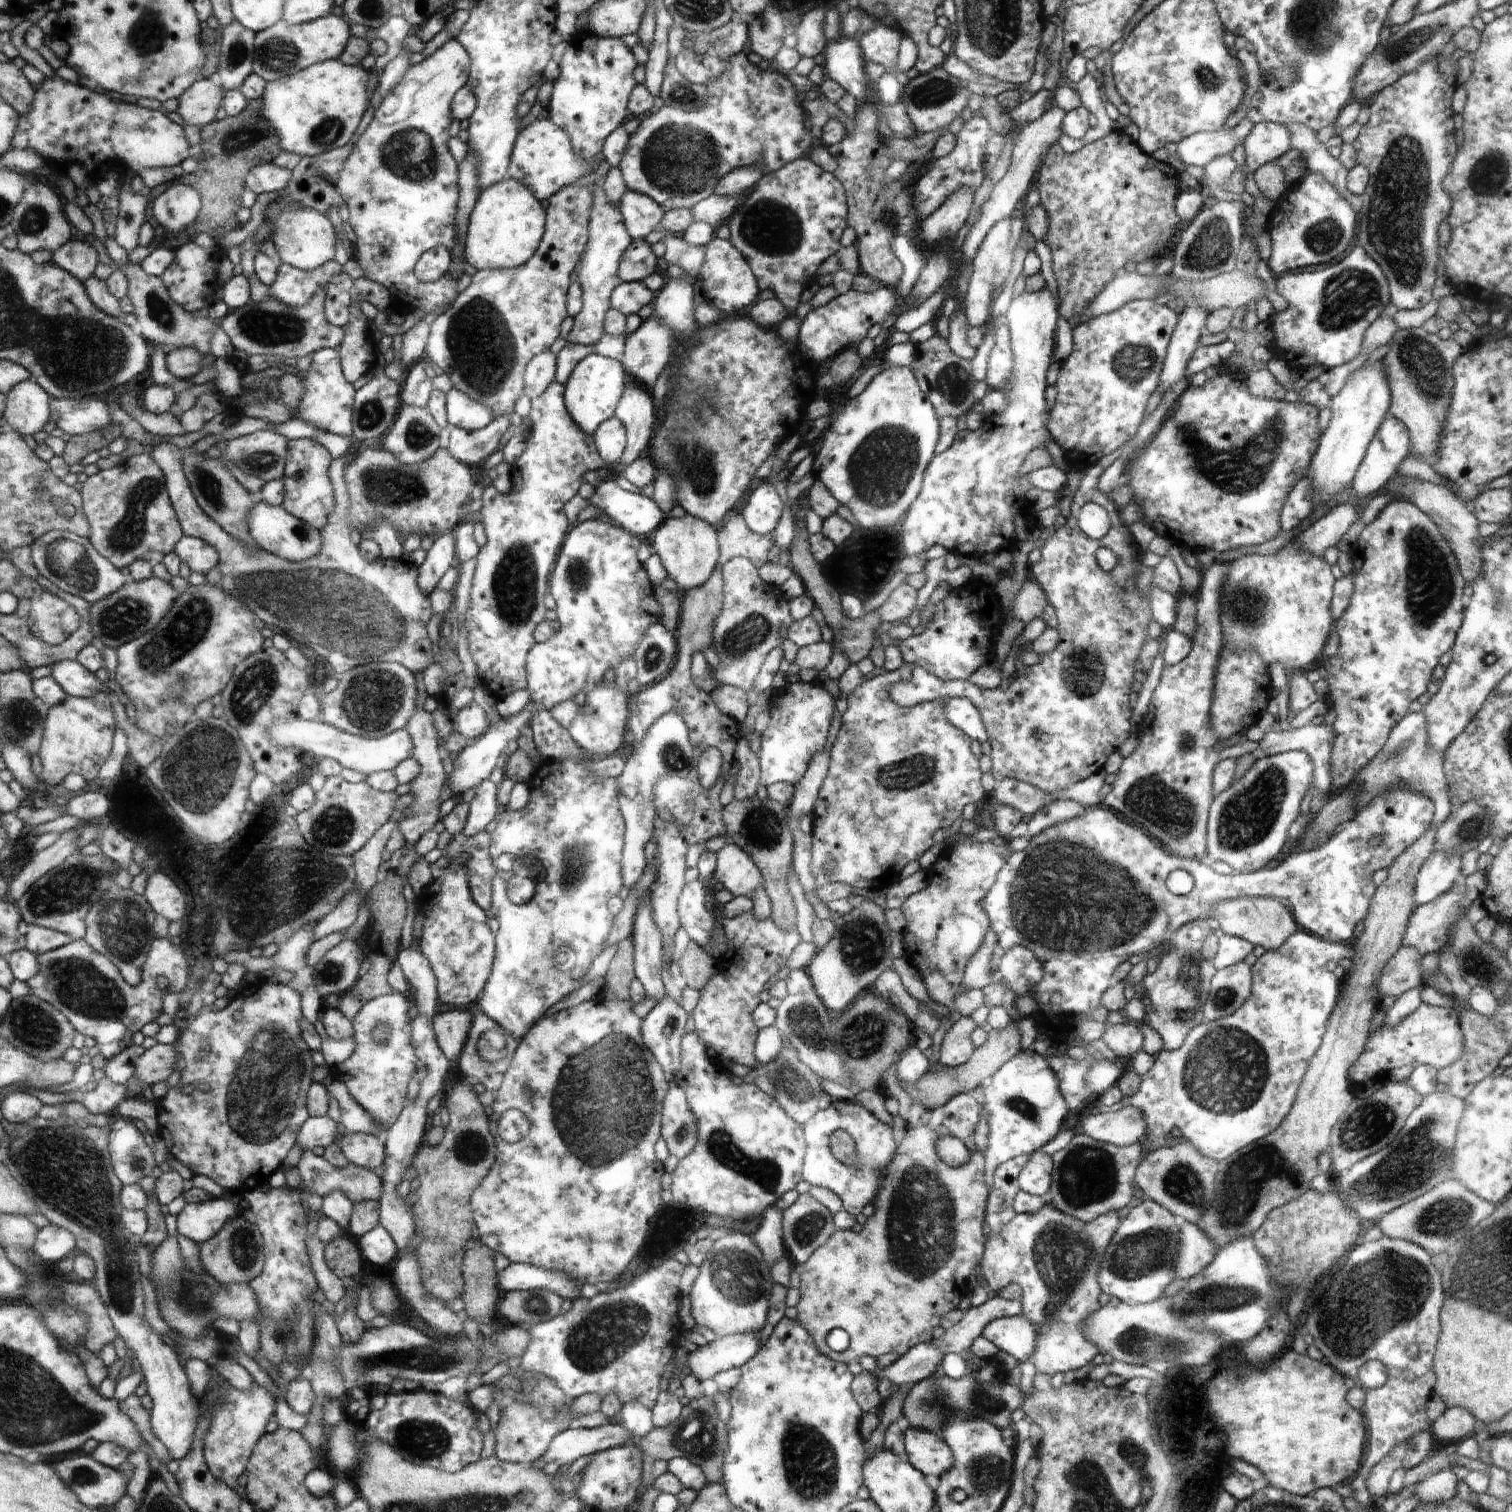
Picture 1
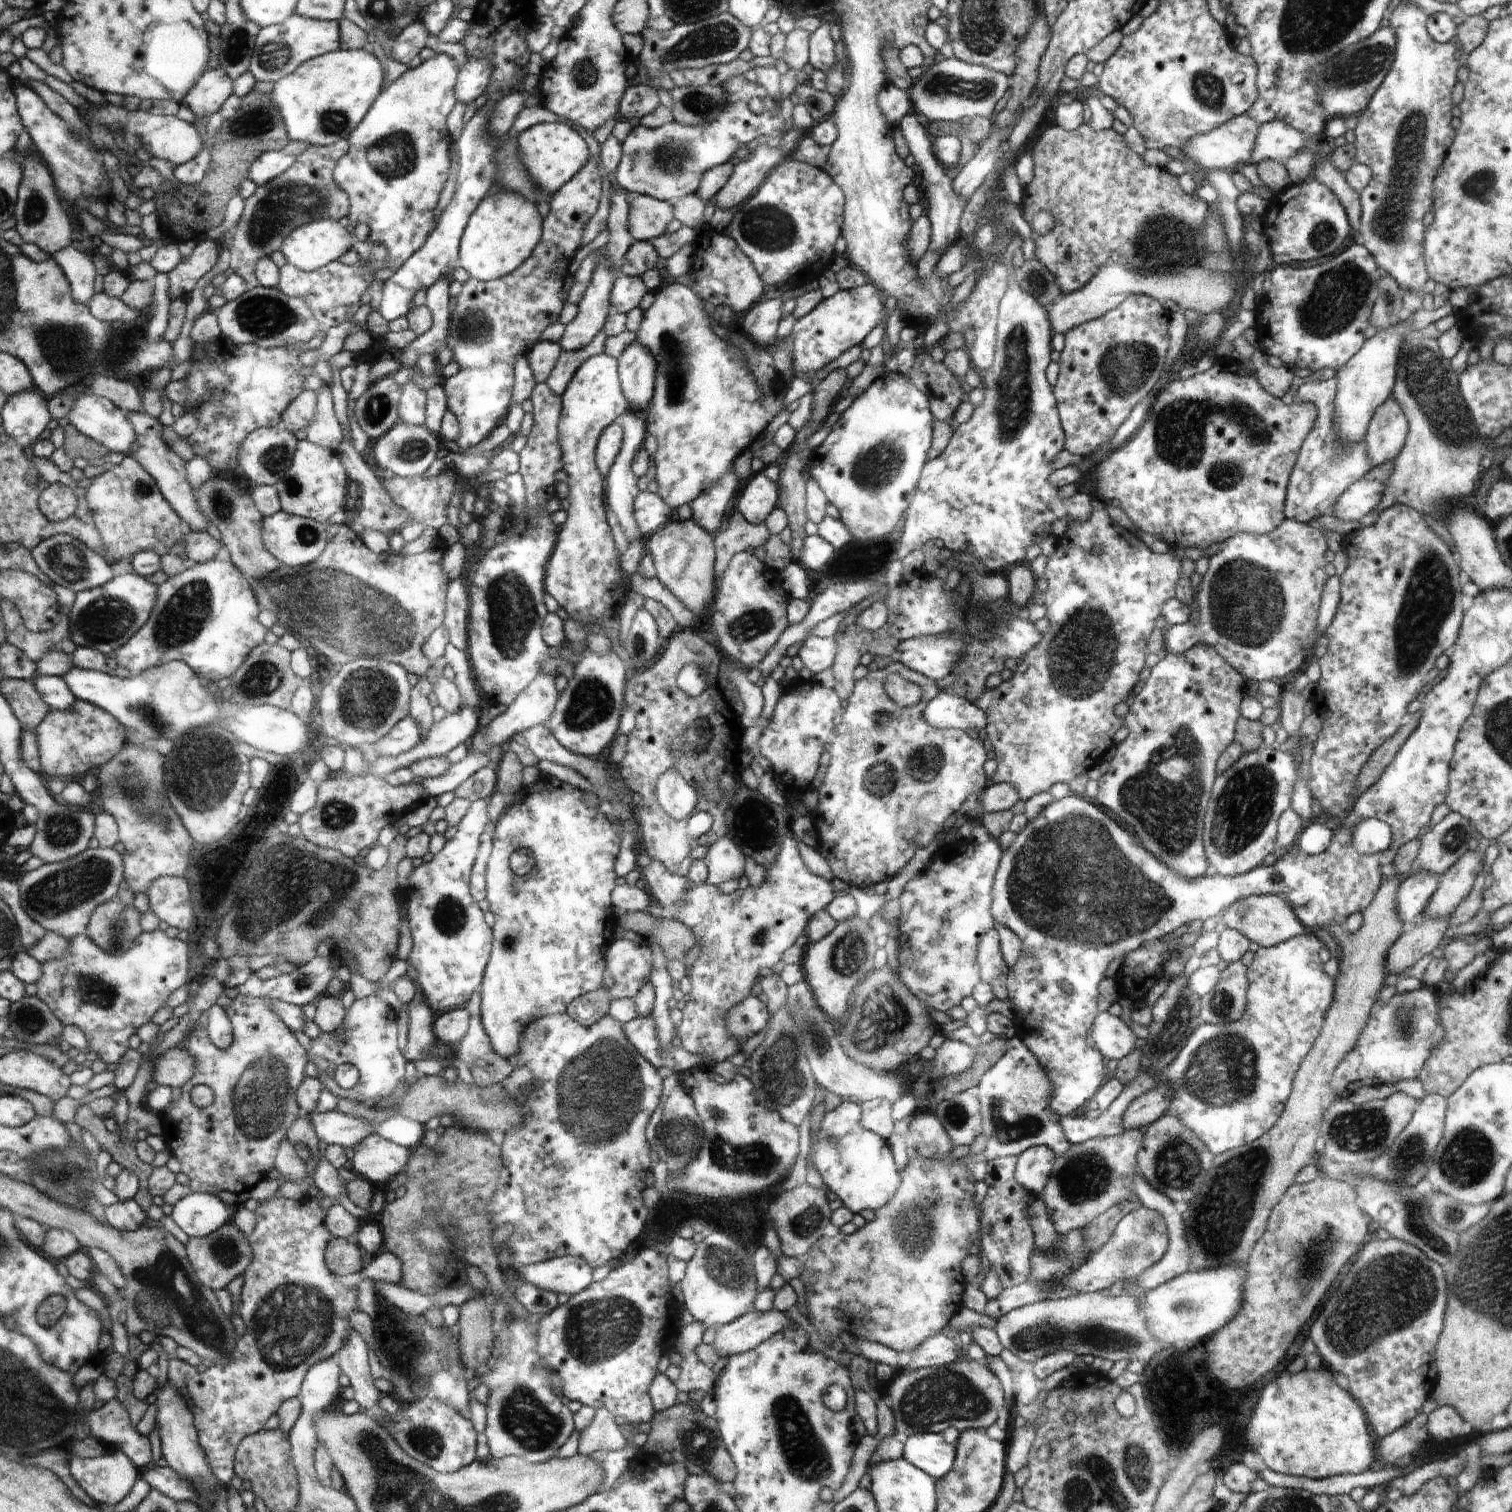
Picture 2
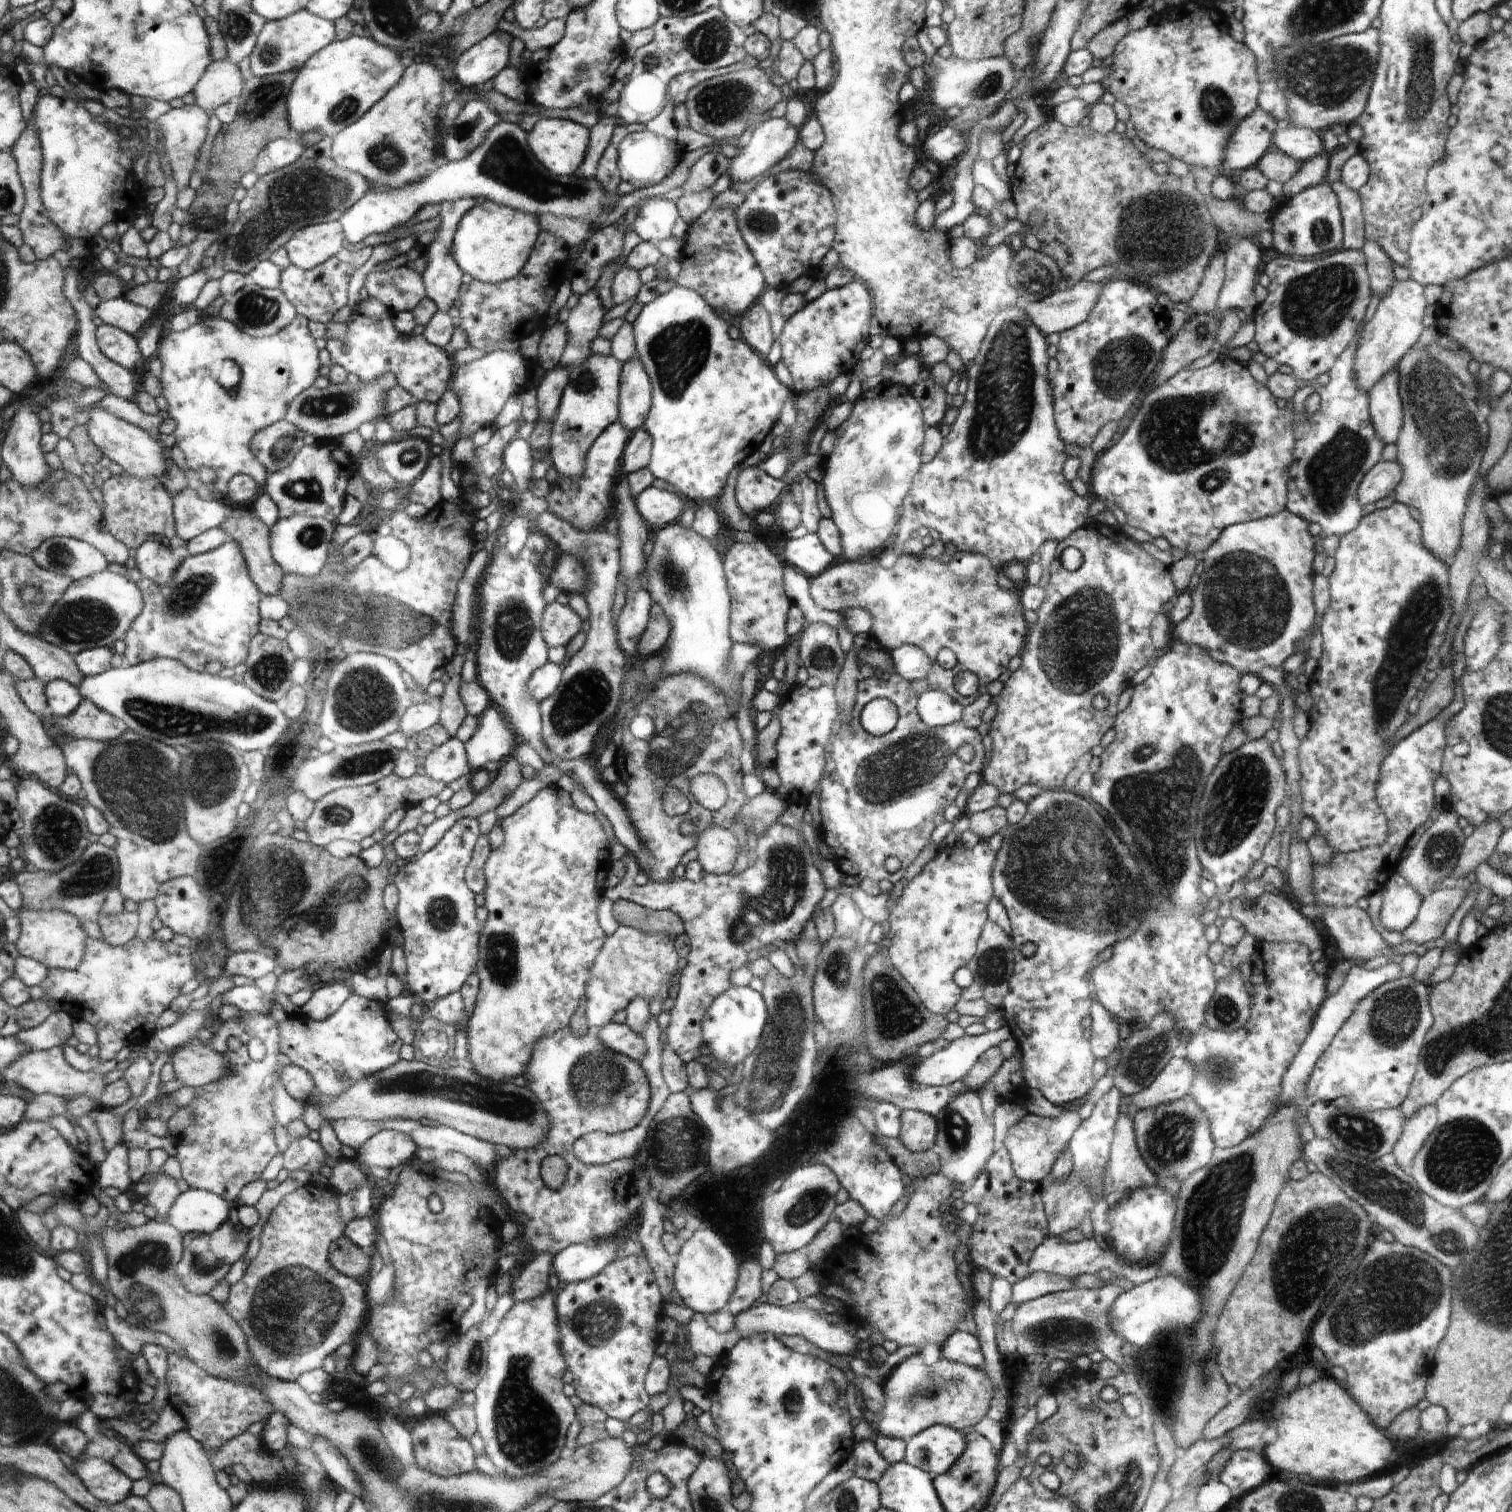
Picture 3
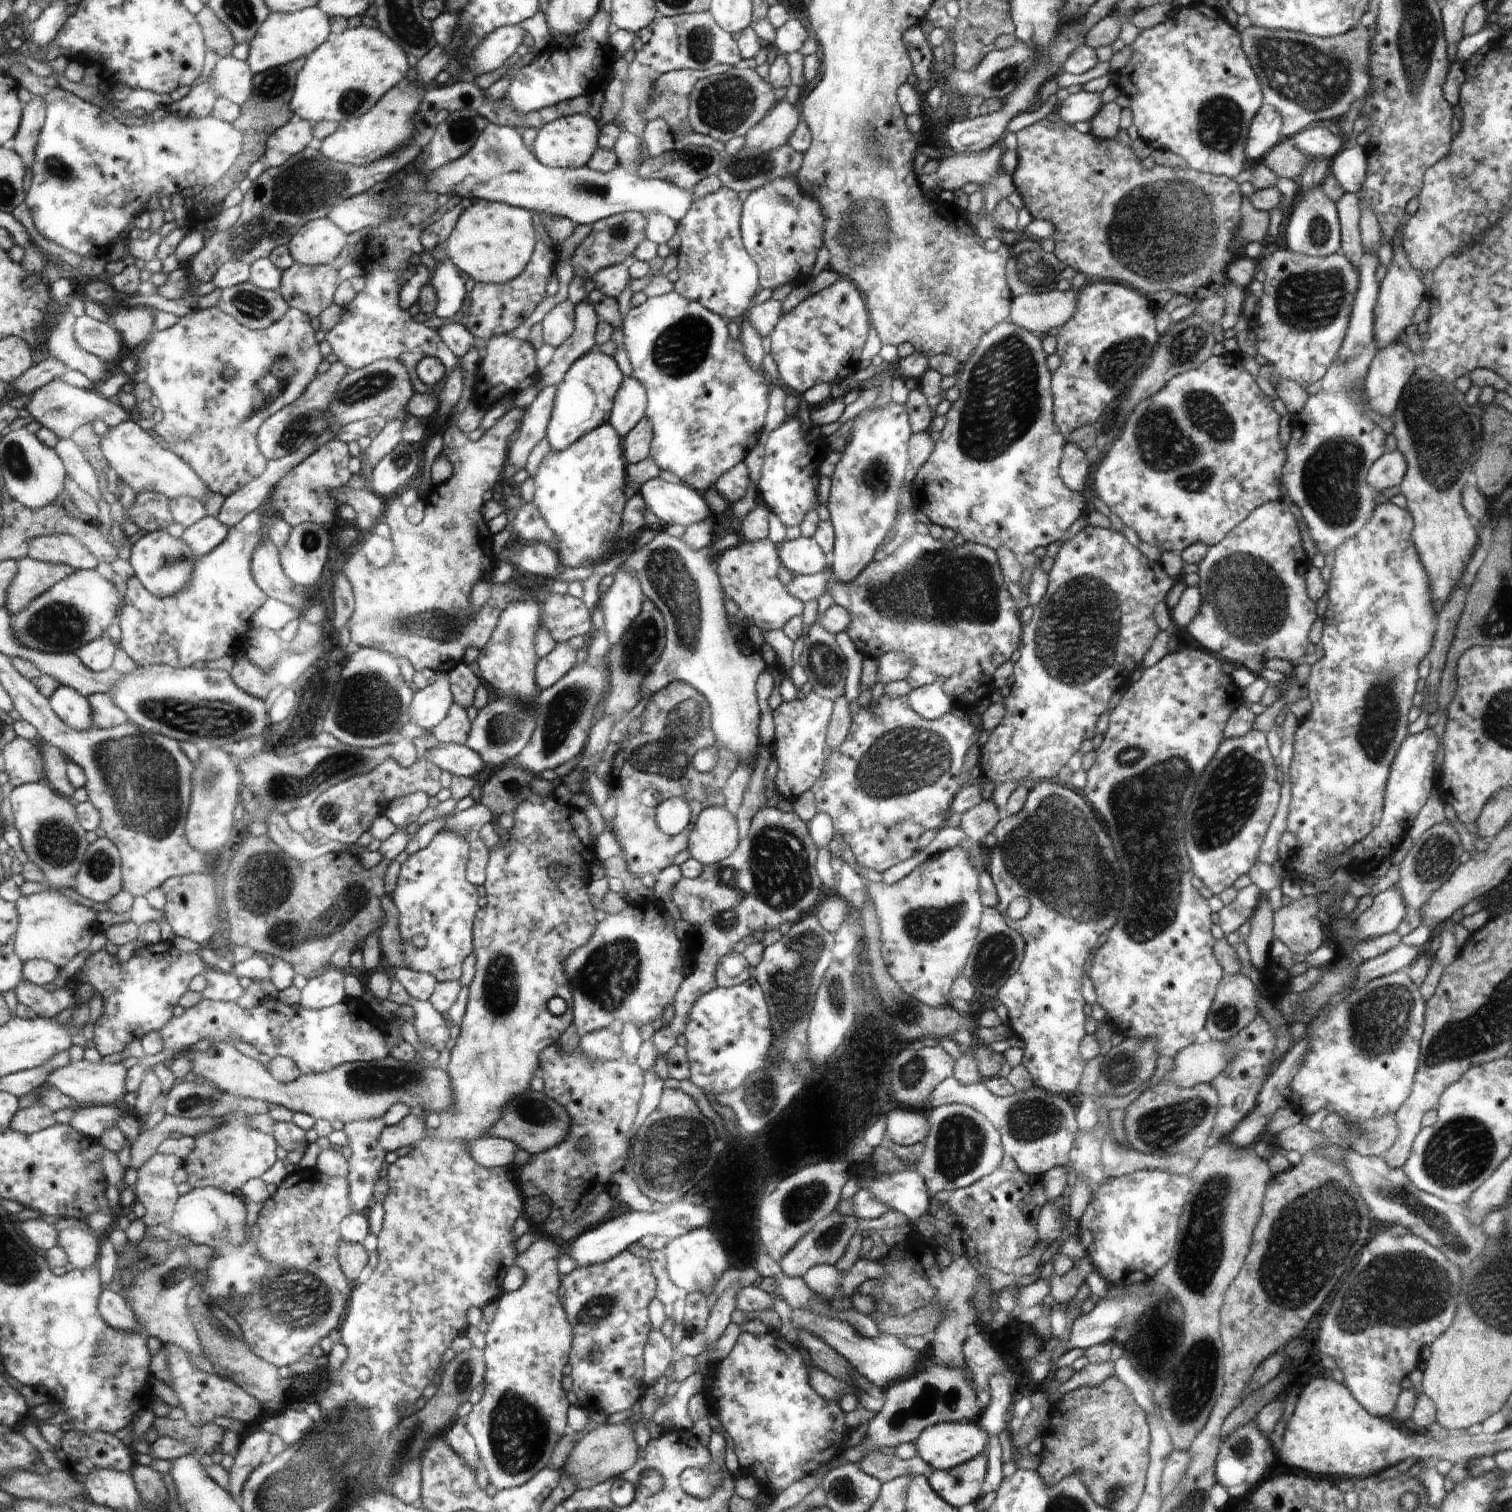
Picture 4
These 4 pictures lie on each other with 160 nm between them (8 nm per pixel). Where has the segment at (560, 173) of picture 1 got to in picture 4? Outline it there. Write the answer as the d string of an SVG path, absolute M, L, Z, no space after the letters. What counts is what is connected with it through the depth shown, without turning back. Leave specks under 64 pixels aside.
M575 114L557 118L543 125L538 130L532 151L543 165L575 169L588 166L588 162L592 160L593 154L600 146L599 141L600 126L598 126L598 122L587 114Z

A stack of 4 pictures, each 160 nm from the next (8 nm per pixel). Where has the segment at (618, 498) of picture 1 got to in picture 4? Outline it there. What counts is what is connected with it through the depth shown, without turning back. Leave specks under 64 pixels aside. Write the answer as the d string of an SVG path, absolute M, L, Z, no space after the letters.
M660 477L638 488L648 510L666 525L681 524L687 528L695 522L714 516L702 494L684 483L671 483Z

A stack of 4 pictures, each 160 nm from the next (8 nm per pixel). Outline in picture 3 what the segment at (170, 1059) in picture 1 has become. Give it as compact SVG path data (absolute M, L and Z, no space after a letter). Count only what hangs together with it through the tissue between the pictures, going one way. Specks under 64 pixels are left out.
M188 1042L171 1053L174 1078L183 1087L200 1088L220 1080L229 1069L224 1055L201 1045Z

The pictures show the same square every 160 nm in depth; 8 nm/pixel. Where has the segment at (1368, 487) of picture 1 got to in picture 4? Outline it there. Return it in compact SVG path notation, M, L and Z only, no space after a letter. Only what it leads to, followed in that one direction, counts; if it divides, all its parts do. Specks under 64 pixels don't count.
M1392 343L1386 348L1378 350L1369 366L1368 374L1365 378L1365 396L1369 402L1369 408L1382 418L1392 418L1402 389L1412 378L1414 371L1418 367L1417 357L1403 343Z

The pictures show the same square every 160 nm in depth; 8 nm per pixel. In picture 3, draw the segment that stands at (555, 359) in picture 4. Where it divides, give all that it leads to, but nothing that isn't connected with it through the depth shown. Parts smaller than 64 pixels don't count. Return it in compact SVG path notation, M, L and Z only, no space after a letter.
M595 288L579 298L578 305L570 309L570 315L565 322L568 342L558 367L570 369L590 356L590 347L600 333L607 311Z

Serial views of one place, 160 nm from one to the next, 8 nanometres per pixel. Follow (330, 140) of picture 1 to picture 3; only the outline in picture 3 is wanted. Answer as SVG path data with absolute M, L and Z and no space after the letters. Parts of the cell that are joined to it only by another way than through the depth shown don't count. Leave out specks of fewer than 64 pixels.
M354 35L346 40L335 40L309 58L307 64L298 71L298 82L293 82L289 90L288 119L293 133L303 135L320 131L324 136L333 138L342 129L360 120L378 101L381 101L382 97L401 80L402 70L404 66L392 52L392 46L382 46L368 35L365 37Z

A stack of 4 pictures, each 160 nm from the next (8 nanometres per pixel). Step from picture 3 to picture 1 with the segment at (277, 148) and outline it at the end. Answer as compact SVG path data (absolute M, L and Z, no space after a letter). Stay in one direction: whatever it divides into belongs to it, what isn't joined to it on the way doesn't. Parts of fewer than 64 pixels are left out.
M264 163L253 168L246 177L245 186L254 194L274 194L284 190L292 178L291 170L272 163Z

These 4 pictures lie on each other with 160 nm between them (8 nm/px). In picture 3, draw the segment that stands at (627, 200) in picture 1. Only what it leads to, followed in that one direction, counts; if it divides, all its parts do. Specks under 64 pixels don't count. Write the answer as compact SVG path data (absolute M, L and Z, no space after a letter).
M652 197L642 204L630 226L642 240L657 244L671 235L678 218L675 201L664 197Z

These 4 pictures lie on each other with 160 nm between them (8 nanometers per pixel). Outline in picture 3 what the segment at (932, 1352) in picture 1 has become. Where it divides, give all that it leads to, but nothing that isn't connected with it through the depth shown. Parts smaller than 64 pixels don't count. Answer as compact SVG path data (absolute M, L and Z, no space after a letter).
M965 1329L956 1330L950 1334L939 1348L941 1357L949 1361L981 1369L985 1366L985 1358L978 1337L972 1336Z

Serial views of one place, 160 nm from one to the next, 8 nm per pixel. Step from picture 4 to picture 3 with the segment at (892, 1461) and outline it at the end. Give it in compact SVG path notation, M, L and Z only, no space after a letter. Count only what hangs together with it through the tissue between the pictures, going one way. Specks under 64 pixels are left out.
M873 1439L860 1441L854 1449L853 1457L856 1459L855 1476L875 1483L882 1478L890 1466L878 1452Z

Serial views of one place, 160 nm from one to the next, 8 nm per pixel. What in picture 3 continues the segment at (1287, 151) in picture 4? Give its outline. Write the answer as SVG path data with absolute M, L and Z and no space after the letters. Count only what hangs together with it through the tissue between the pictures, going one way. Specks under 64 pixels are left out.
M1276 148L1266 151L1266 154L1256 164L1256 168L1268 180L1276 180L1280 184L1288 182L1298 172L1300 166L1301 162L1295 161L1290 155Z

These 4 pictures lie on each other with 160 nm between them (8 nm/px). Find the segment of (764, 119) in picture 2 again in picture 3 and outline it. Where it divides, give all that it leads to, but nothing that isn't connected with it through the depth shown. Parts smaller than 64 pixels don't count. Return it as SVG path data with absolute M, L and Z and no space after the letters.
M646 127L633 128L622 142L617 146L618 168L621 180L630 182L636 189L654 186L662 182L666 177L674 172L676 166L680 164L683 154L687 152L680 150L680 146L665 136L658 136Z

